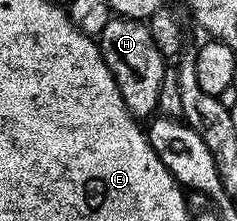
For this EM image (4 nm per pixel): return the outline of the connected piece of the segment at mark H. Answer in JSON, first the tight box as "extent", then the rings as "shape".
{"extent":[98,16,166,122],"shape":[[[124,16],[115,17],[106,22],[106,30],[102,30],[98,43],[102,58],[130,114],[140,122],[155,117],[158,112],[158,90],[162,90],[166,57],[160,53],[158,46],[154,46],[154,38],[150,38],[147,23],[143,20],[127,20]]]}

